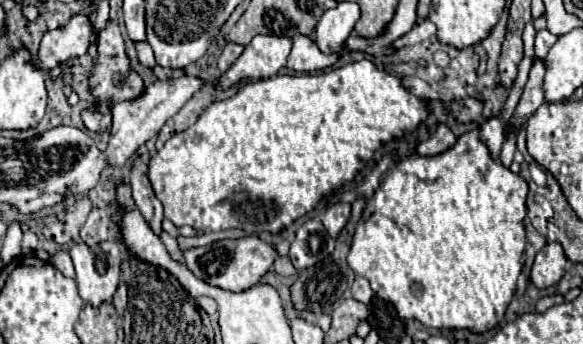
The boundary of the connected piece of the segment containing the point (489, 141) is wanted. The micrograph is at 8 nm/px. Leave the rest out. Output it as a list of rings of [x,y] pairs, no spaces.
[[[488,117],[486,123],[480,125],[480,139],[488,145],[494,159],[500,155],[500,147],[504,141],[504,123],[498,117]]]

